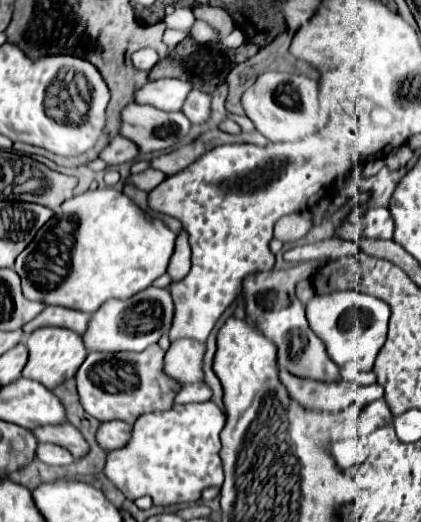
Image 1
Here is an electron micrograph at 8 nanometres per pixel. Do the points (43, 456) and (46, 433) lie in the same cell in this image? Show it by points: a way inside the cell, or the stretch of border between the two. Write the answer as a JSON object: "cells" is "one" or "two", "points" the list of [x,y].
{"cells":"two","points":[[39,443],[57,444],[58,446],[61,446],[62,448],[69,450],[70,454],[73,454],[75,459]]}

